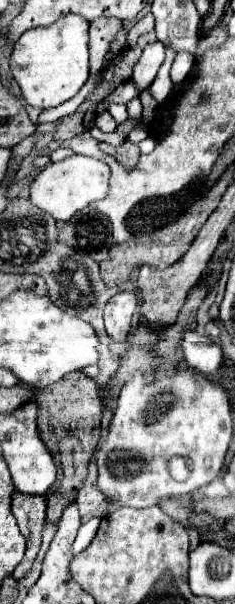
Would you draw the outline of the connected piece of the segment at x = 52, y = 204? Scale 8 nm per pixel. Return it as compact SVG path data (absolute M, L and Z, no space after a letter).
M71 155L63 161L49 163L33 177L29 187L29 201L41 211L47 211L53 219L69 221L83 207L95 203L97 199L103 199L107 191L109 191L109 167L93 157Z

